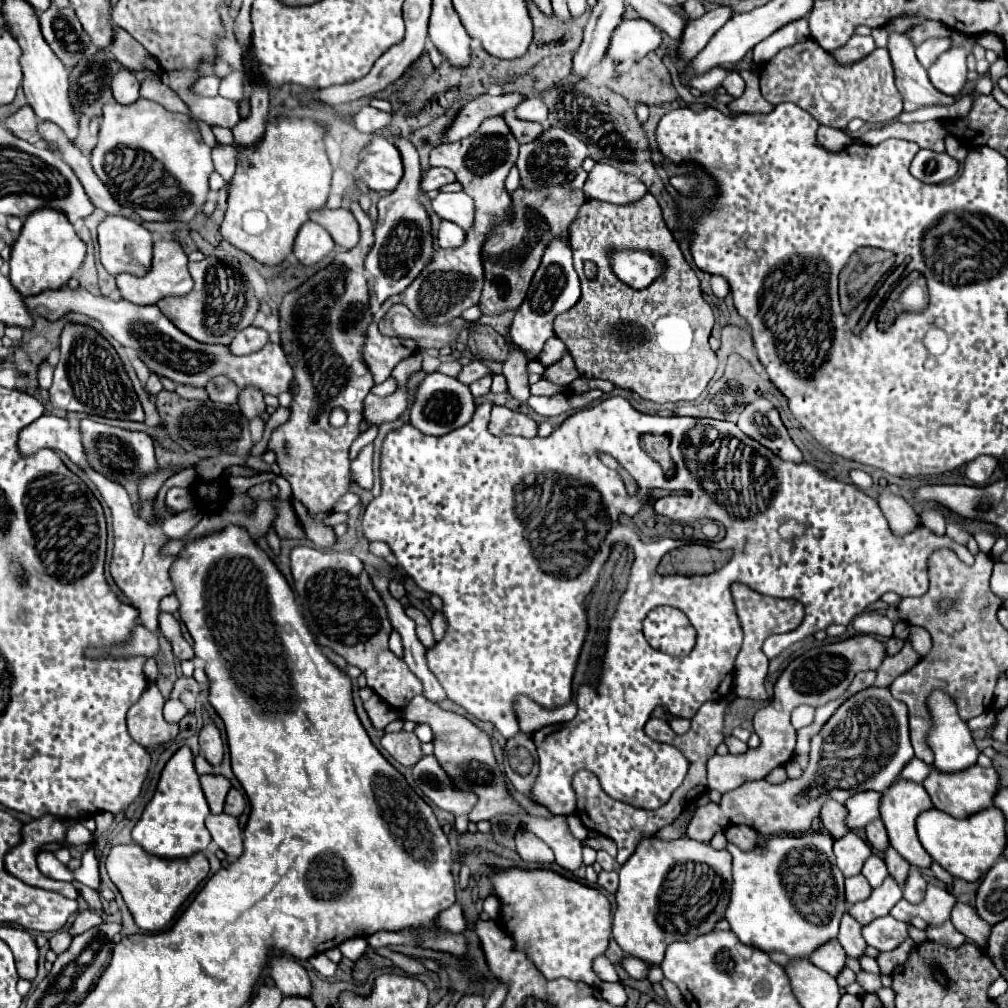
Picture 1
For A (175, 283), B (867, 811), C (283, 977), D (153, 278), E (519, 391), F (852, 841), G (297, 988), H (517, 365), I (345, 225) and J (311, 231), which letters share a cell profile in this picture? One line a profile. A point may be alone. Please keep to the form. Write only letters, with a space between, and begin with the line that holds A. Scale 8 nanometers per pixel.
A D
B
C G
E H
F
I
J

